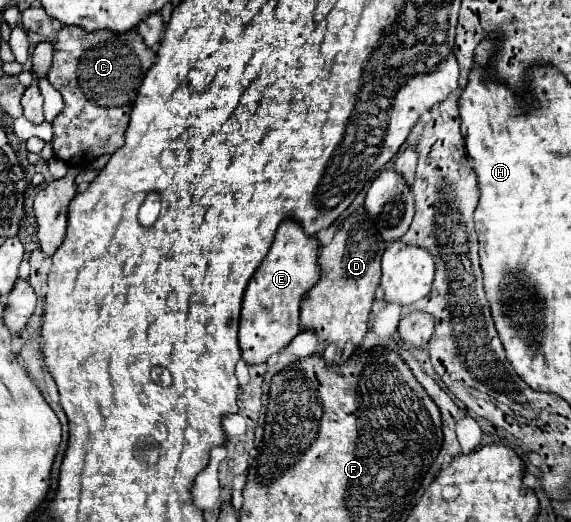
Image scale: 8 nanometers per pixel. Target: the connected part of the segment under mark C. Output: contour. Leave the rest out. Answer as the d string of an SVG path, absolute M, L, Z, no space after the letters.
M63 26L53 38L53 46L55 56L47 80L61 92L65 108L53 120L55 136L51 144L57 158L69 166L87 168L91 160L113 154L123 146L131 106L145 72L155 62L155 52L139 38L137 30L127 30L127 34L97 30L91 34L79 26Z

